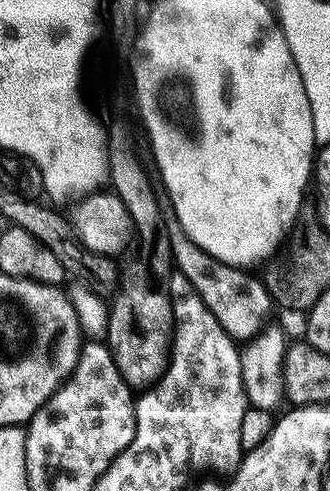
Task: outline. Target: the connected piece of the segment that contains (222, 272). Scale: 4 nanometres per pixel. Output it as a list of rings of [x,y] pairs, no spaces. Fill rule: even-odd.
[[[159,196],[160,211],[164,219],[165,229],[168,231],[171,262],[177,272],[188,279],[205,306],[216,316],[217,321],[229,337],[236,343],[247,343],[256,338],[269,324],[271,311],[274,311],[273,298],[266,289],[265,282],[252,275],[239,266],[225,264],[192,243],[187,233],[176,219],[175,208],[169,198]]]

